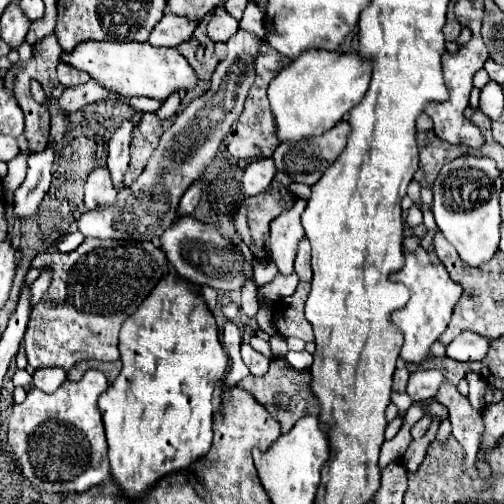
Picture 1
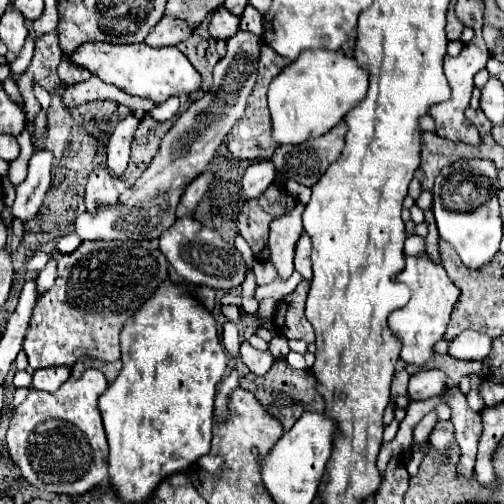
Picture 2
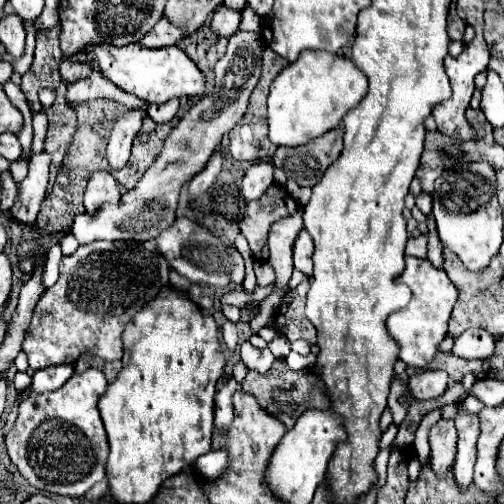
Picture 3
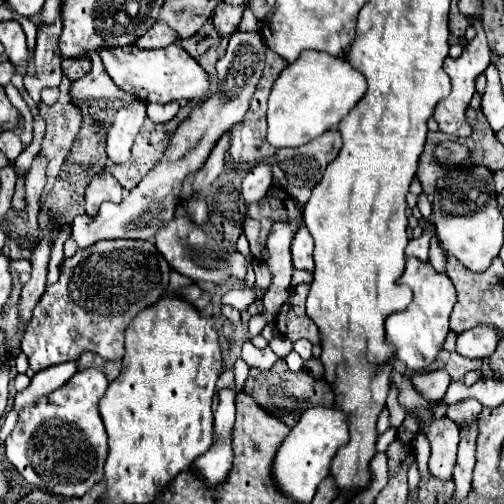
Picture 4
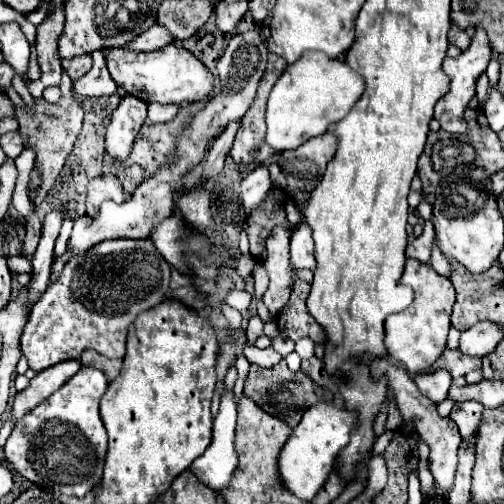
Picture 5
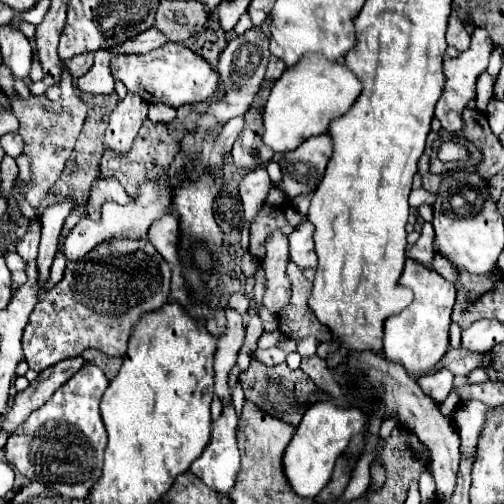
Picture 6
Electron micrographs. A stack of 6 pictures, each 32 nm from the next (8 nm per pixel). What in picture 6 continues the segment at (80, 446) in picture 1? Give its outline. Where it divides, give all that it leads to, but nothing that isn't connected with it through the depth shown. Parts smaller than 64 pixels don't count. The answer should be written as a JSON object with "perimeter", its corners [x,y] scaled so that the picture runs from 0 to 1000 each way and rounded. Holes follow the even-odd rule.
{"perimeter":[[[163,726],[16,869],[8,885],[16,921],[32,925],[56,952],[79,956],[127,988],[171,988],[202,940],[210,849],[194,806],[210,766],[214,754],[194,726]]]}

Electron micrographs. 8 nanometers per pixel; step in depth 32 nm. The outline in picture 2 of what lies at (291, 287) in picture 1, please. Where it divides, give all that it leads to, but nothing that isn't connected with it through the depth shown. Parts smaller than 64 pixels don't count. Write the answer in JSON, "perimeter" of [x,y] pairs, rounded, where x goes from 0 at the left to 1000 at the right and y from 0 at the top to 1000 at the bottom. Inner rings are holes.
{"perimeter":[[[583,538],[571,556],[548,552],[544,560],[536,560],[536,563],[528,563],[528,567],[512,567],[512,571],[508,571],[508,595],[524,595],[524,591],[552,591],[552,595],[556,595],[556,591],[579,583],[595,556],[599,556],[599,548]]]}

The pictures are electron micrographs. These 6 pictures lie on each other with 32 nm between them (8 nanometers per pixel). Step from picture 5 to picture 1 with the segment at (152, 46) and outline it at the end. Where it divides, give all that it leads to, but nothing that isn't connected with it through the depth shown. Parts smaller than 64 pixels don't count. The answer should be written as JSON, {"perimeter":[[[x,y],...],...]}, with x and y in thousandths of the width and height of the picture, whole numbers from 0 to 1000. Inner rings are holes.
{"perimeter":[[[329,24],[321,32],[321,40],[306,52],[294,83],[302,91],[345,95],[345,91],[369,83],[381,71],[381,63],[389,60],[389,52],[393,52],[393,40],[377,40],[373,32],[349,32],[349,28]]]}

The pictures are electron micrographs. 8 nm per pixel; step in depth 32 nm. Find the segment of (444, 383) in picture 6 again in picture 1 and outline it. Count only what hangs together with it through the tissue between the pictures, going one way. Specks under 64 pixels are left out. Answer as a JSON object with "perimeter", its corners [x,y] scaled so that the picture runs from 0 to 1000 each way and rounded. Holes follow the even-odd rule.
{"perimeter":[[[825,734],[813,742],[806,778],[821,798],[841,798],[861,790],[877,754],[881,754],[881,742],[873,734]]]}

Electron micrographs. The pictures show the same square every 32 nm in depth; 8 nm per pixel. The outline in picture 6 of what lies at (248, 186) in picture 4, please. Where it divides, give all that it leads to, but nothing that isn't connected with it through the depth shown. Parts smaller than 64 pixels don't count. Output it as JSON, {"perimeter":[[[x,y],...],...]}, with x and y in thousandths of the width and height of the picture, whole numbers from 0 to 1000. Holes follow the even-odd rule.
{"perimeter":[[[524,329],[492,341],[488,353],[476,361],[476,397],[480,397],[492,440],[504,437],[504,429],[516,417],[516,405],[524,405],[536,373],[540,373],[540,361],[536,361]]]}

